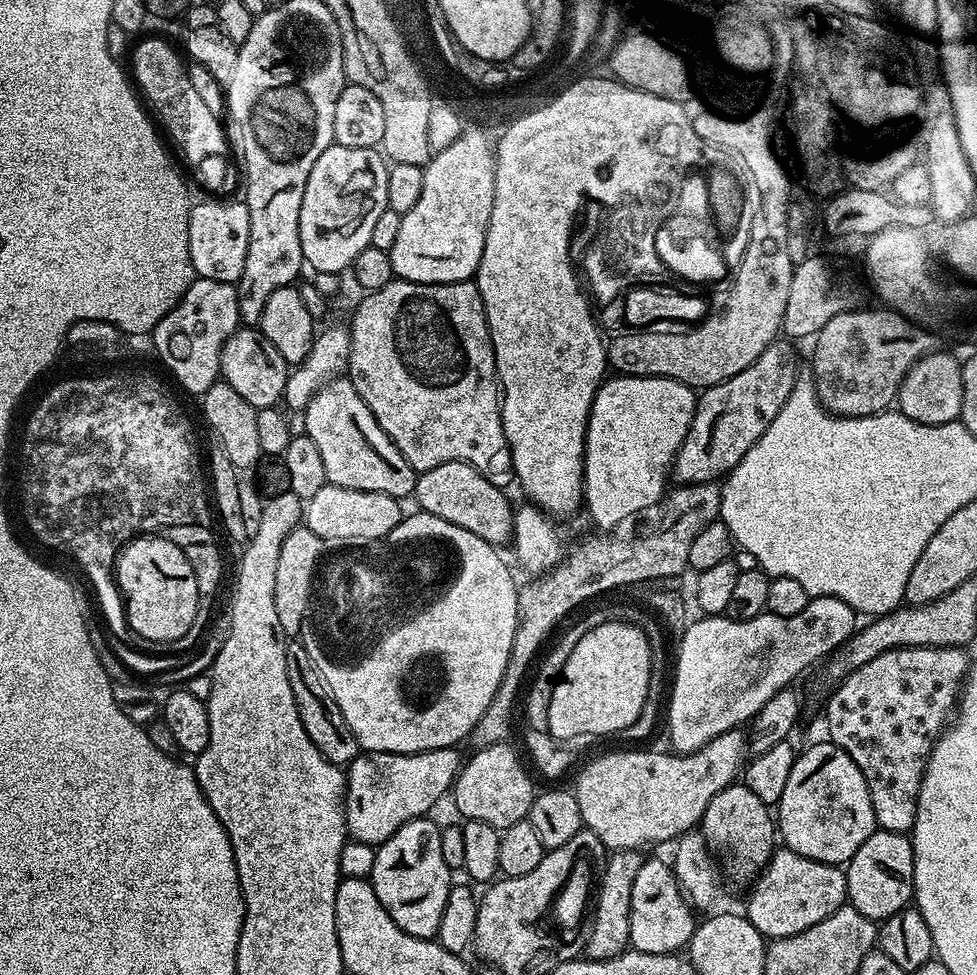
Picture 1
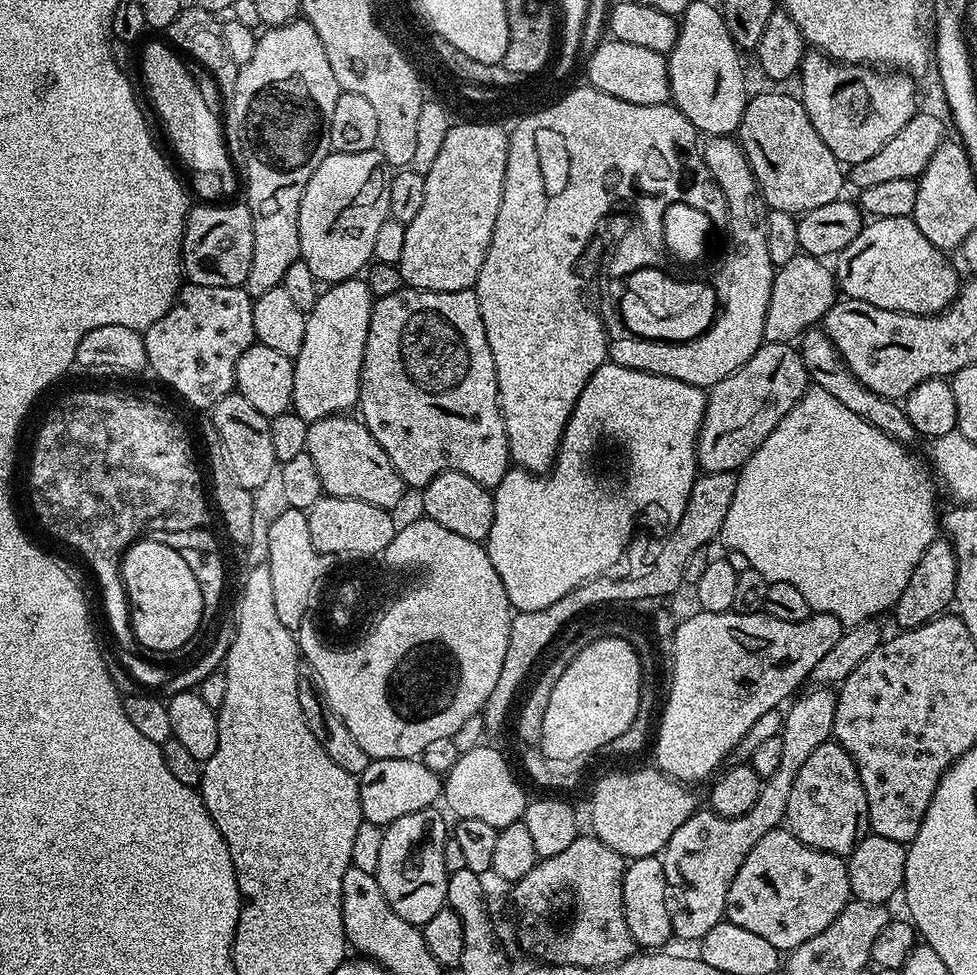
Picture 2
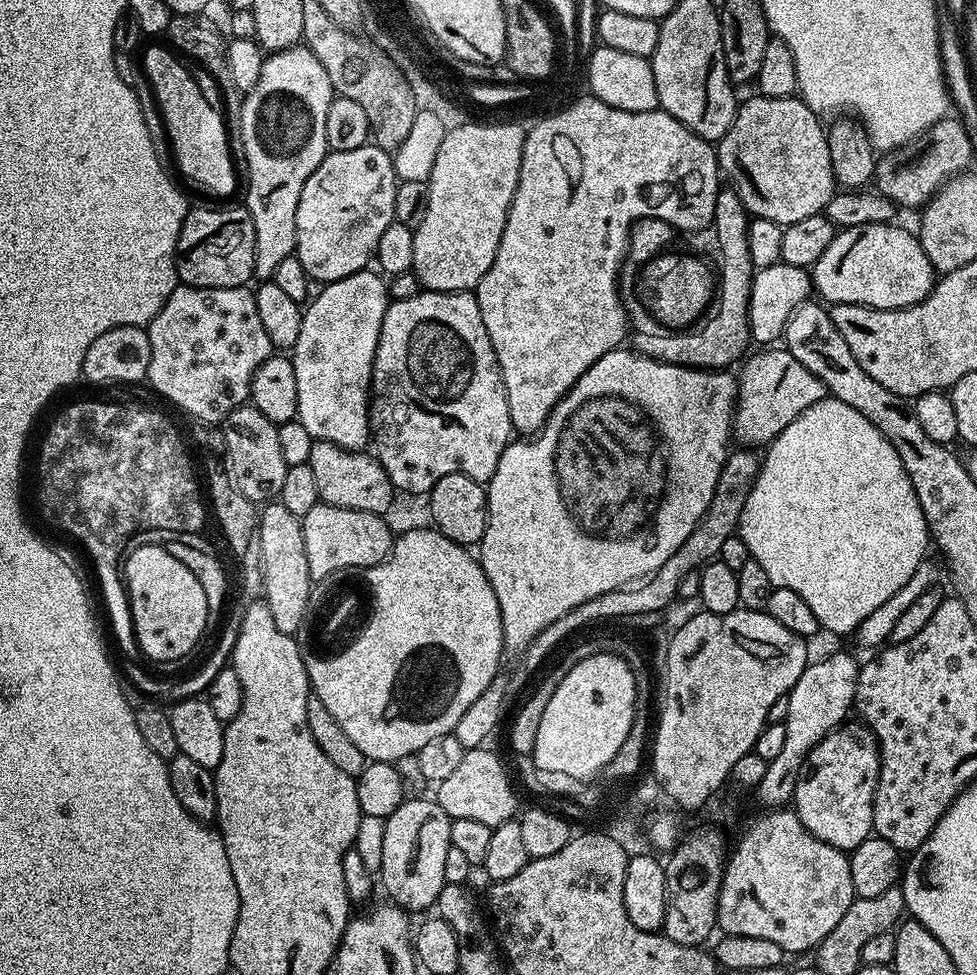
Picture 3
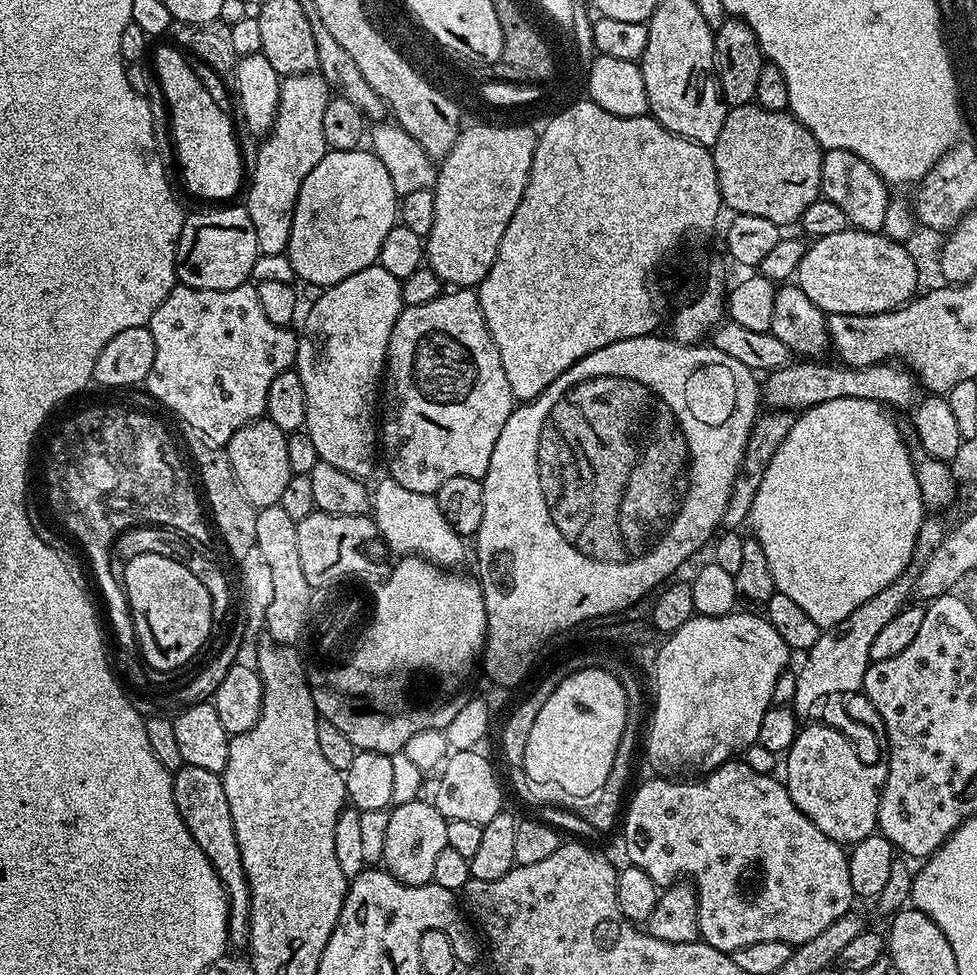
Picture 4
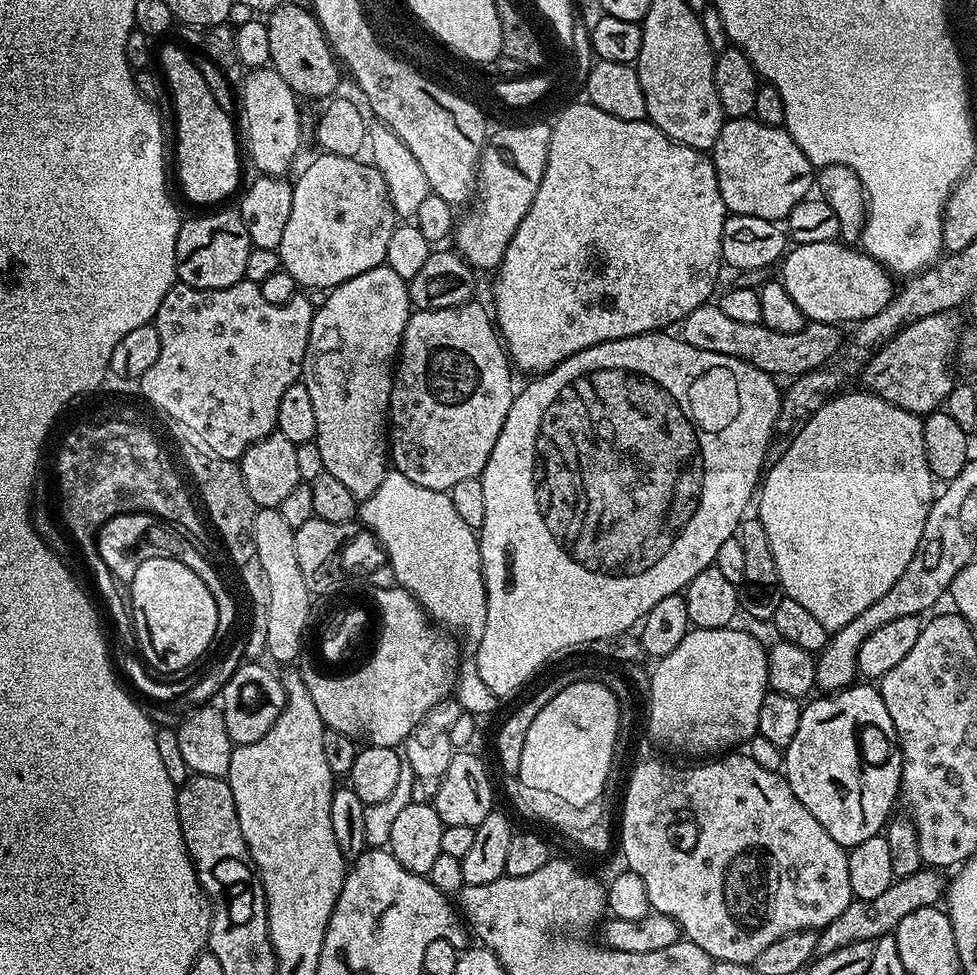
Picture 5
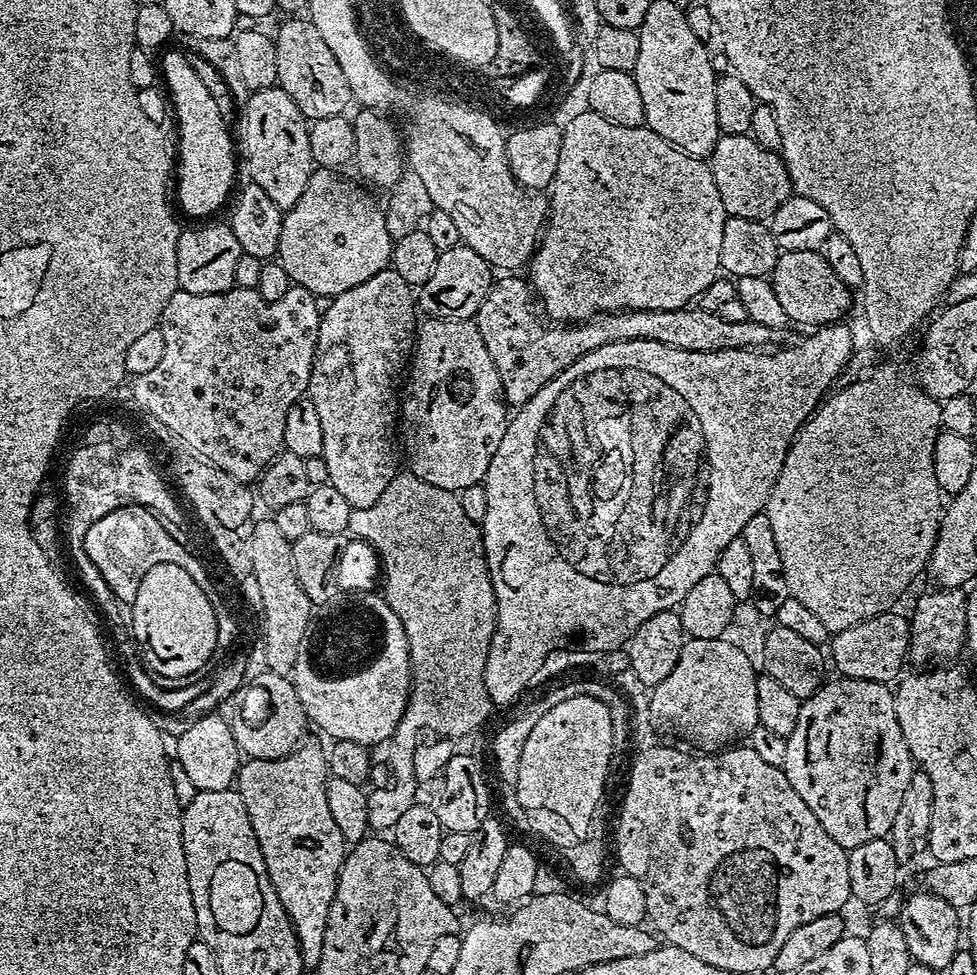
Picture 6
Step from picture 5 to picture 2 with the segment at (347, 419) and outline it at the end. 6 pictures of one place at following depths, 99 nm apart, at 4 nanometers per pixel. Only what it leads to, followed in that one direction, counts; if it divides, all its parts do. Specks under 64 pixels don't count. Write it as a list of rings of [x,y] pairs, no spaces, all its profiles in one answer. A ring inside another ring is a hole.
[[[353,278],[351,280],[342,280],[339,284],[333,284],[325,287],[317,295],[314,302],[314,310],[306,313],[308,321],[306,322],[306,338],[302,338],[302,350],[298,350],[298,354],[294,357],[294,394],[292,395],[291,411],[298,414],[298,418],[307,420],[309,422],[314,420],[321,420],[327,416],[338,416],[341,414],[348,414],[357,407],[360,398],[360,375],[362,374],[362,362],[364,361],[364,351],[366,350],[366,334],[370,330],[370,314],[372,313],[372,305],[374,297],[371,290],[369,290],[367,283],[363,279]]]

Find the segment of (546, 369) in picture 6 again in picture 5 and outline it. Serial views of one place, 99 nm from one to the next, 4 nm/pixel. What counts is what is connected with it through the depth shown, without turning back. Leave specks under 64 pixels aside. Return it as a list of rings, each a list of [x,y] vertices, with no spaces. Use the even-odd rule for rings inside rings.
[[[716,302],[698,306],[698,310],[691,312],[682,321],[683,328],[682,338],[690,346],[744,360],[774,378],[781,378],[780,376],[795,378],[804,376],[807,372],[814,372],[833,359],[842,348],[841,329],[837,325],[808,322],[802,330],[782,334],[782,330],[770,330],[762,322],[751,324],[729,318],[727,314],[722,314],[719,303]]]

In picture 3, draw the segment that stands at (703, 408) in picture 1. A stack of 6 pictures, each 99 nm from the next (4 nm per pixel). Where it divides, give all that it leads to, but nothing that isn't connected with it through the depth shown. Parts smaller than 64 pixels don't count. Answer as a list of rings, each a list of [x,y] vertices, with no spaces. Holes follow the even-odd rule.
[[[768,346],[756,351],[760,352],[754,353],[752,357],[749,355],[743,361],[744,369],[738,372],[736,411],[732,414],[732,435],[735,443],[753,450],[771,444],[774,438],[778,438],[778,434],[782,434],[782,430],[786,430],[786,426],[790,426],[790,422],[794,422],[794,418],[798,418],[798,414],[802,414],[802,410],[810,410],[814,402],[823,400],[826,396],[823,382],[814,378],[814,374],[810,374],[810,370],[806,370],[806,366],[802,366],[802,362],[798,362],[798,358],[794,358],[794,354],[790,354],[787,348]]]

